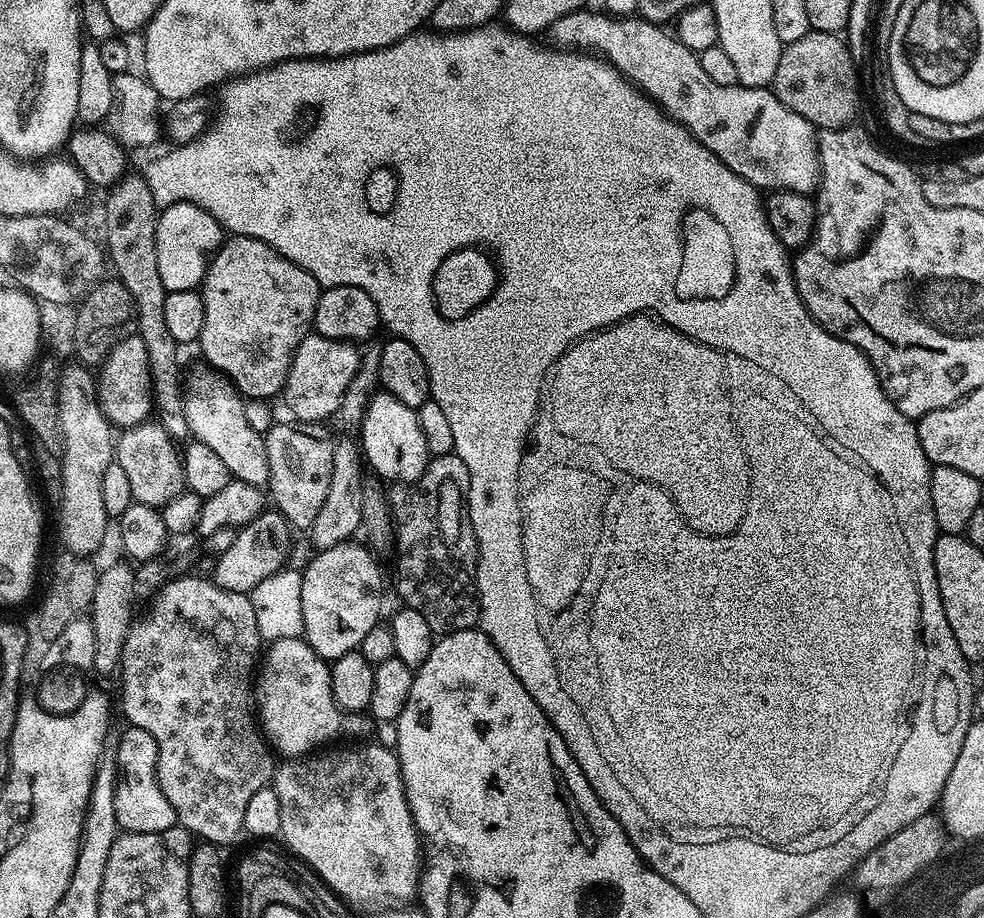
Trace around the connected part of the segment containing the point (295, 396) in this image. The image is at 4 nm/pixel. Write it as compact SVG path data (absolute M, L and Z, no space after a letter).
M309 334L302 338L302 342L296 347L294 358L290 362L288 377L284 383L282 401L293 412L295 419L300 422L324 422L327 416L335 417L339 410L339 403L348 387L350 380L358 370L360 352L355 343L346 340L331 340L325 336Z

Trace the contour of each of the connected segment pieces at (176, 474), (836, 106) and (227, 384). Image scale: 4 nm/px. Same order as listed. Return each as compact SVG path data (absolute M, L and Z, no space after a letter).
M145 422L123 429L114 444L114 463L122 466L122 471L128 476L130 494L135 503L163 509L165 504L185 491L181 449L159 422Z
M808 32L798 42L784 45L778 58L778 70L774 74L770 88L776 97L794 114L802 114L817 130L842 128L853 123L856 107L860 104L860 84L856 81L858 64L852 60L847 43L835 32Z
M211 367L196 368L186 376L186 391L183 393L185 418L192 440L210 446L222 457L226 470L233 478L264 486L268 483L268 459L264 437L246 422L243 409L245 397L236 391L236 385L227 376Z

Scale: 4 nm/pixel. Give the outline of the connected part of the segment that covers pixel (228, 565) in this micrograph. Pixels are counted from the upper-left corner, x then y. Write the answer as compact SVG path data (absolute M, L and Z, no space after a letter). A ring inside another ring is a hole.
M266 510L258 518L237 531L234 546L216 557L216 565L210 573L212 583L222 590L251 594L266 578L270 578L285 567L284 559L288 556L288 532L290 525L279 512Z

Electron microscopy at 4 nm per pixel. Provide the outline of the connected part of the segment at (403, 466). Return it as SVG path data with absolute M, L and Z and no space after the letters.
M380 390L371 397L366 406L365 418L358 431L363 459L384 480L392 480L393 485L412 484L426 470L429 462L426 437L422 434L422 426L418 426L416 409L406 406L406 402L398 402L388 392Z

